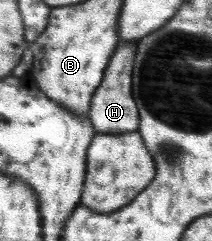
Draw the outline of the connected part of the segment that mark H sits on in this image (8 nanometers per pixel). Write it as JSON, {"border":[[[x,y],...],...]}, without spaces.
{"border":[[[139,40],[120,41],[120,49],[116,48],[116,57],[112,65],[108,65],[108,77],[103,77],[100,93],[96,93],[96,101],[91,101],[88,117],[94,123],[97,134],[122,134],[135,132],[139,128],[139,106],[135,102],[131,89],[131,77],[134,75],[134,63],[138,52]]]}

